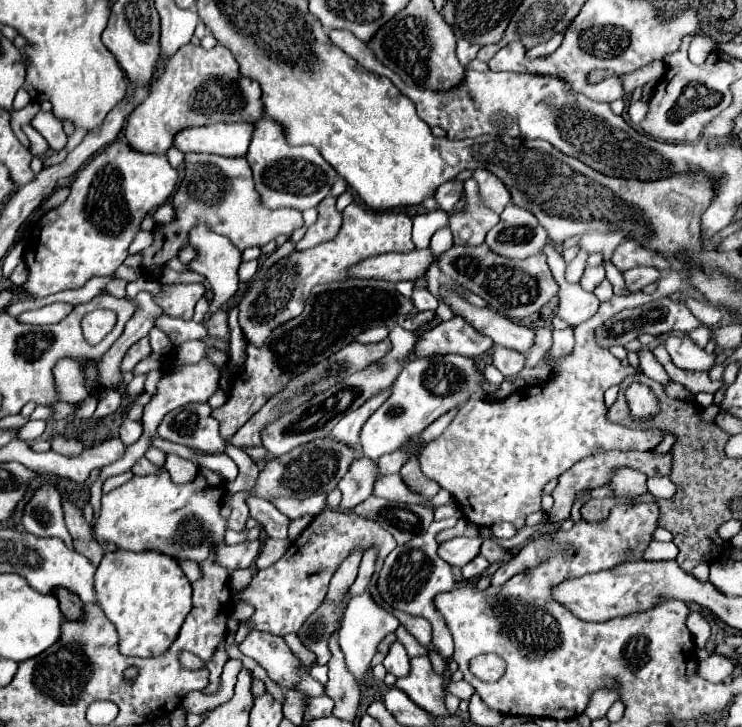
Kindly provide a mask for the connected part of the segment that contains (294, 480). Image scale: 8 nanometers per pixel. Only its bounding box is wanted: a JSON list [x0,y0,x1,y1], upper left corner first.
[226,437,356,531]

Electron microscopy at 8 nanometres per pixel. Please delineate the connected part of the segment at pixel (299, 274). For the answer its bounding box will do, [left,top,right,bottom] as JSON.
[238,203,414,347]

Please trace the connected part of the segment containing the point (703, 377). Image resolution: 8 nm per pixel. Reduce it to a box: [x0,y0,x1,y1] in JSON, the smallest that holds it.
[654,343,722,393]

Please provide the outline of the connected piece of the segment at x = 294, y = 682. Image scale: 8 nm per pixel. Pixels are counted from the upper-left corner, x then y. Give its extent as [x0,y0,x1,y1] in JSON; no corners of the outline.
[240,631,324,697]

